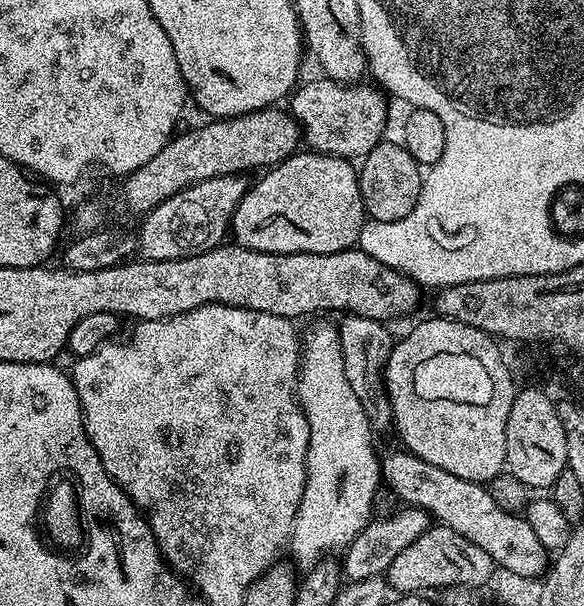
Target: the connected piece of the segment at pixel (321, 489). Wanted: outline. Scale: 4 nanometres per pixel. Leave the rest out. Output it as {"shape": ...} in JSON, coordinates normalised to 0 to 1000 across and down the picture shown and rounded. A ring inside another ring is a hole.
{"shape":[[[550,535],[543,548],[529,548],[524,554],[521,550],[505,645],[529,698],[529,734],[522,764],[522,807],[502,863],[498,906],[502,904],[500,922],[507,936],[527,941],[538,937],[558,914],[570,914],[575,904],[589,906],[594,894],[604,891],[640,856],[639,823],[646,818],[646,804],[654,804],[656,787],[649,746],[646,752],[639,741],[642,713],[622,677],[618,660],[608,657],[608,644],[601,644],[601,630],[594,630],[594,617],[587,611],[584,551],[572,536],[568,541],[563,535]]]}

